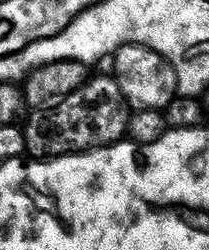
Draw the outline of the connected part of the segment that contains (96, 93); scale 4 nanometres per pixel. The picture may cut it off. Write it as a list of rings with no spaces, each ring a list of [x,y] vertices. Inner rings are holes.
[[[114,79],[107,81],[88,80],[77,91],[73,91],[69,95],[60,97],[53,101],[48,101],[46,105],[40,105],[30,110],[29,116],[26,118],[27,125],[22,126],[23,138],[27,144],[25,153],[31,159],[50,159],[52,157],[70,157],[73,153],[87,153],[90,149],[103,149],[106,145],[117,145],[125,137],[125,121],[121,117],[115,121],[112,116],[113,112],[122,104],[123,92],[121,87]]]

